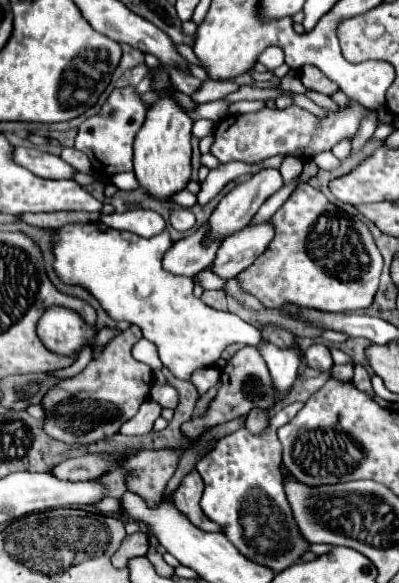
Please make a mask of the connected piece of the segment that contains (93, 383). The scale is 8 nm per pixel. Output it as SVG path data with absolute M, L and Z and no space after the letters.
M129 326L121 336L111 340L99 358L93 358L83 372L73 378L57 382L43 396L45 422L43 430L47 436L73 444L93 444L103 438L119 434L123 422L133 418L139 406L149 398L153 384L153 370L137 362L131 356L131 348L143 338L143 332L137 326Z

